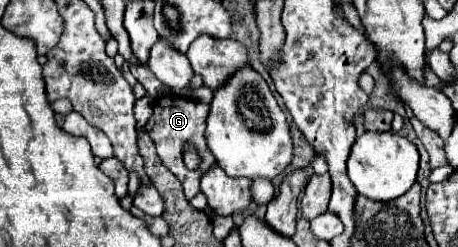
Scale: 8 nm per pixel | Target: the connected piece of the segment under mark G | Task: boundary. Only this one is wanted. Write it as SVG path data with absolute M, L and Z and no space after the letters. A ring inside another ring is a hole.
M166 96L162 100L158 100L154 104L154 112L152 112L152 118L146 126L154 146L156 146L156 152L162 160L162 164L174 172L174 176L178 176L178 180L182 182L182 188L184 188L184 196L188 200L192 200L198 192L200 192L200 178L202 178L202 172L208 170L208 166L214 166L214 156L210 154L210 148L206 146L206 138L204 138L204 128L206 128L206 118L208 118L208 112L210 112L210 106L208 104L202 104L202 102L196 102L196 100L184 100L184 98L178 98L178 96ZM184 142L192 142L200 156L202 156L202 164L198 170L188 170L184 166L184 160L182 160L182 146Z

